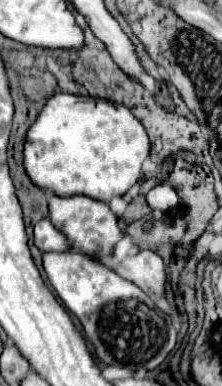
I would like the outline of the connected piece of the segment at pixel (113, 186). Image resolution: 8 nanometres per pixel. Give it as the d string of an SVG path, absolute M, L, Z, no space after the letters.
M55 94L29 128L23 156L25 170L39 188L59 196L85 194L109 202L113 196L123 196L141 178L141 164L149 156L149 138L143 124L123 104Z

